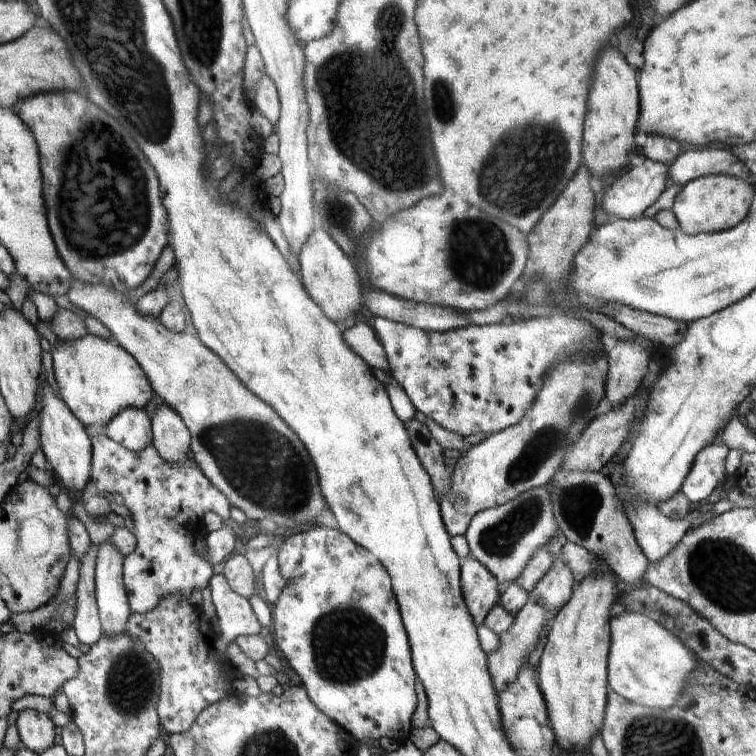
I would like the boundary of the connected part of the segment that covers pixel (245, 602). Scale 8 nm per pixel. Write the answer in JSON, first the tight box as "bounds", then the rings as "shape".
{"bounds":[209,575,262,664],"shape":[[[214,575],[209,586],[220,626],[215,650],[220,654],[223,664],[228,645],[240,635],[260,635],[262,624],[247,597],[234,592],[224,575]]]}

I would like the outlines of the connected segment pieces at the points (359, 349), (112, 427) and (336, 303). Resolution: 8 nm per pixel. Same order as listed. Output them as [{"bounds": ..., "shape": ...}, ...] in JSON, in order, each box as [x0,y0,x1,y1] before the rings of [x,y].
[{"bounds":[343,322,389,372],"shape":[[[356,322],[353,327],[343,330],[346,344],[362,357],[372,368],[388,372],[389,364],[384,347],[372,328],[364,322]]]},{"bounds":[107,408,153,452],"shape":[[[126,408],[107,425],[107,436],[132,452],[142,452],[153,444],[152,420],[145,410]]]},{"bounds":[299,226,360,327],"shape":[[[317,226],[308,240],[302,244],[302,250],[299,254],[300,275],[304,281],[309,295],[313,297],[319,305],[322,312],[334,321],[339,327],[344,325],[343,320],[350,318],[354,310],[360,306],[360,282],[356,268],[348,260],[348,256],[342,252],[340,245],[329,235],[324,232],[320,226]]]}]

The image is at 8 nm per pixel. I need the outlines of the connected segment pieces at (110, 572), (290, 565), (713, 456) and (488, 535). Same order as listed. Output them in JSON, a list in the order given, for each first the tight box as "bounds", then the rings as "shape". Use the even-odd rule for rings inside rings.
[{"bounds":[97,540,130,636],"shape":[[[112,540],[101,545],[97,564],[97,595],[108,636],[122,636],[130,622],[130,598],[125,583],[124,552]]]},{"bounds":[272,526,419,745],"shape":[[[313,526],[307,528],[306,531],[303,530],[288,537],[280,546],[277,559],[280,574],[284,578],[284,588],[278,596],[278,602],[272,607],[272,633],[274,634],[274,641],[284,653],[288,669],[296,676],[298,683],[306,689],[314,706],[320,712],[326,713],[330,720],[338,721],[338,724],[341,724],[342,728],[346,728],[347,732],[352,734],[354,738],[367,743],[380,738],[390,738],[394,742],[402,742],[402,745],[404,745],[404,742],[410,740],[410,734],[412,734],[412,716],[416,712],[417,704],[416,680],[419,680],[419,678],[414,672],[414,666],[412,666],[408,636],[406,636],[406,630],[404,630],[404,624],[402,624],[402,618],[400,618],[400,612],[398,612],[398,602],[396,602],[396,596],[392,592],[390,576],[384,570],[384,566],[378,562],[378,558],[374,554],[370,554],[362,546],[354,544],[354,540],[346,536],[346,533],[323,526]]]},{"bounds":[680,441,730,504],"shape":[[[716,441],[700,450],[680,488],[689,504],[706,500],[728,476],[726,457],[729,452],[730,449],[725,444]]]},{"bounds":[465,483,560,584],"shape":[[[550,483],[526,491],[518,499],[494,508],[484,509],[473,516],[465,532],[470,554],[495,577],[499,584],[512,583],[528,566],[536,550],[544,547],[560,530],[553,497],[550,496]]]}]

